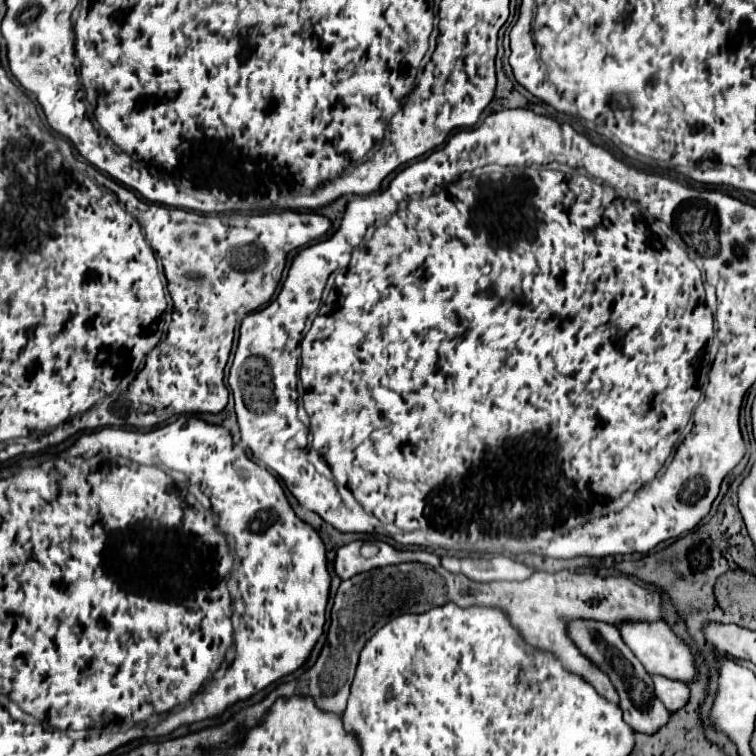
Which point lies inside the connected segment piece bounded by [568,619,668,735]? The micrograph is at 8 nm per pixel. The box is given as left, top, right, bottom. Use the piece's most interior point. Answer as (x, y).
(601, 642)

